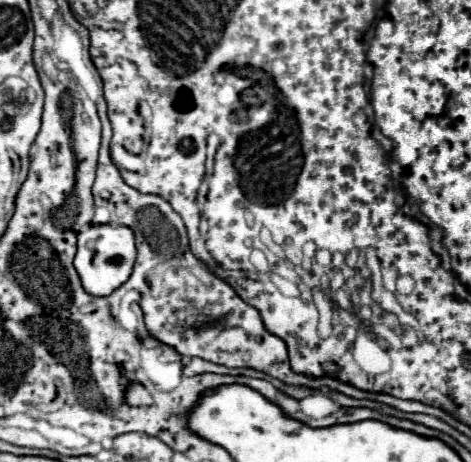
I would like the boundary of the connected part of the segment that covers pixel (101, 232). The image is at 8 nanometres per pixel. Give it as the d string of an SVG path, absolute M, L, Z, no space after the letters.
M90 225L78 233L78 251L74 257L76 273L86 293L94 297L106 297L118 289L132 275L136 259L134 233L120 225Z

